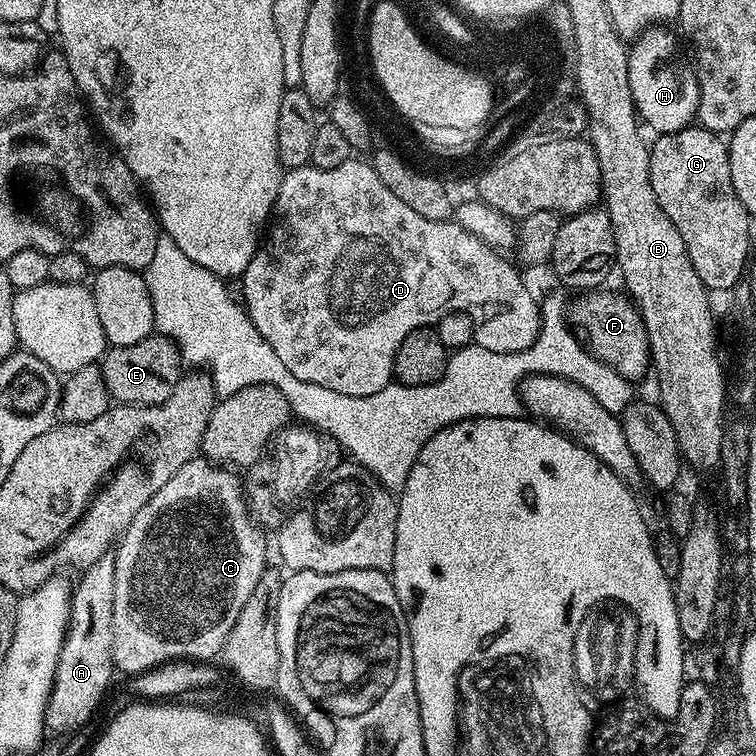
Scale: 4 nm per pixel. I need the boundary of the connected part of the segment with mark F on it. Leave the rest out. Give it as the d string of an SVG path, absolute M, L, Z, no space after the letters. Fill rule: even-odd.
M588 290L576 300L576 305L571 305L568 312L568 326L572 333L580 339L581 344L588 349L592 355L597 356L603 364L609 364L622 378L629 382L637 382L650 372L650 353L648 350L648 335L644 329L644 323L640 317L640 310L632 303L627 295L619 296L616 292L604 292L605 290Z

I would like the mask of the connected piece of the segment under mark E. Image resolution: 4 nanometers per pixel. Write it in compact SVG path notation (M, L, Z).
M153 334L142 342L134 342L134 346L109 347L102 357L100 369L109 397L116 404L161 404L170 398L180 381L180 348L170 337Z

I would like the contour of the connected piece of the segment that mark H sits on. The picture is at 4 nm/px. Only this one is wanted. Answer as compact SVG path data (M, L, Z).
M667 27L645 29L628 48L628 85L636 115L653 128L653 133L677 132L689 127L700 105L700 85L689 61L676 53L676 40Z

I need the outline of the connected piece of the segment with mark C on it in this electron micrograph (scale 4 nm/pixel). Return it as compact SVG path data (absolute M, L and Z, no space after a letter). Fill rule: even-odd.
M197 458L186 462L186 466L182 466L182 470L178 470L178 474L174 474L174 478L170 478L170 482L166 482L166 486L162 486L162 490L158 490L158 494L154 494L154 498L150 498L150 502L146 502L146 506L142 506L142 510L138 510L138 514L134 514L134 518L130 522L130 526L124 531L118 543L114 548L114 622L112 623L112 663L117 669L120 668L127 674L137 674L150 671L152 668L158 667L168 661L185 660L185 661L203 661L208 662L213 658L221 655L226 638L230 634L230 630L234 626L234 622L238 622L238 614L242 614L242 606L246 606L246 598L250 598L250 594L254 594L254 586L258 586L260 580L265 579L264 567L268 564L268 548L270 552L270 544L264 541L265 529L254 519L249 509L248 501L244 499L244 486L241 477L237 475L231 467L221 466L207 458Z

